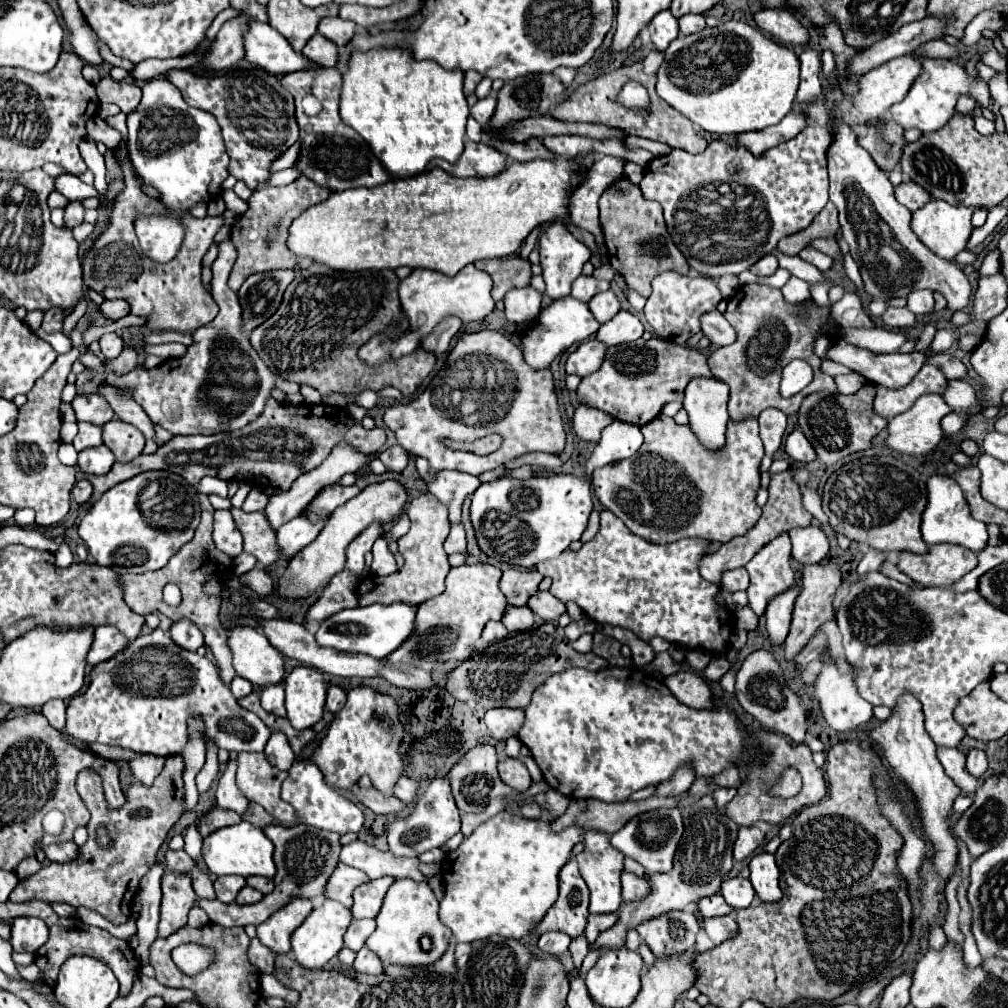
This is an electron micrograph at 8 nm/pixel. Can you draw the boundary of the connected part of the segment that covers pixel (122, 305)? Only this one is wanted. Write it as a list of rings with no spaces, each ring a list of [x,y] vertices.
[[[106,299],[106,301],[100,305],[100,311],[102,311],[108,319],[118,321],[118,319],[122,319],[122,317],[126,317],[126,315],[130,313],[130,307],[128,307],[128,303],[122,301],[122,299],[114,299],[114,301],[108,301],[108,299]]]

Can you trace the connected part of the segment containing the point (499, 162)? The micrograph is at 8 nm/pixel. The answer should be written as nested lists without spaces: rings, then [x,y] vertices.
[[[466,139],[464,153],[454,165],[450,165],[448,161],[432,161],[432,165],[426,167],[426,171],[440,167],[456,177],[490,177],[500,173],[504,165],[506,165],[506,157],[500,151],[496,151],[486,143],[474,143]]]

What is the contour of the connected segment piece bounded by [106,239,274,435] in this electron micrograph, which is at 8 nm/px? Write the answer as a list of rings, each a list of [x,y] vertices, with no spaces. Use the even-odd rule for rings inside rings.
[[[232,241],[218,245],[218,257],[212,265],[212,297],[220,311],[214,321],[194,331],[194,345],[176,361],[166,361],[156,369],[134,369],[128,375],[116,377],[108,373],[108,383],[118,389],[130,389],[132,399],[142,405],[154,425],[164,427],[174,435],[214,435],[236,431],[254,421],[266,405],[274,389],[274,375],[258,357],[248,337],[242,333],[242,309],[236,293],[228,287],[228,275],[236,261]],[[230,381],[232,387],[230,387]]]

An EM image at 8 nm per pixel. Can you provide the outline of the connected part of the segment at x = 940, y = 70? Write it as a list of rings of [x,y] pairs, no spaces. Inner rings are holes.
[[[924,59],[918,79],[910,87],[904,101],[896,103],[890,109],[890,115],[904,129],[916,127],[916,129],[922,129],[924,133],[938,131],[950,121],[950,117],[954,115],[954,105],[962,95],[974,97],[982,107],[988,107],[988,103],[990,103],[988,83],[982,81],[980,77],[970,77],[962,65],[958,65],[956,61],[950,61],[950,59]]]

